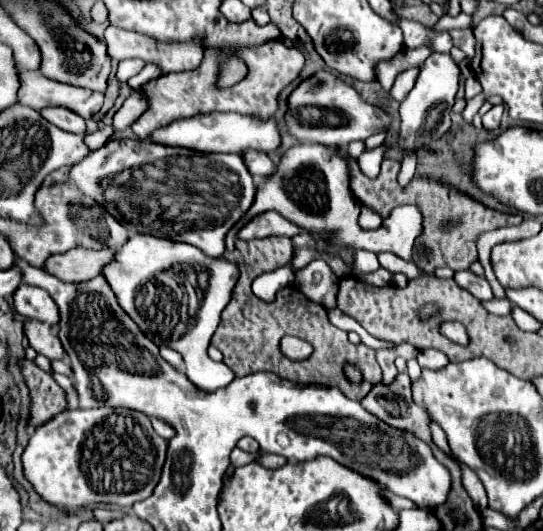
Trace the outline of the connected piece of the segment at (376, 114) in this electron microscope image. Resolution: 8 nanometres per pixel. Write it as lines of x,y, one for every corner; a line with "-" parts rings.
316,71
312,77
300,81
288,95
288,111
284,115
284,125
292,137
302,143
320,143
328,147
346,147
350,141
368,139
388,129
390,121
392,119
384,111
366,103
354,87
346,85
330,71

